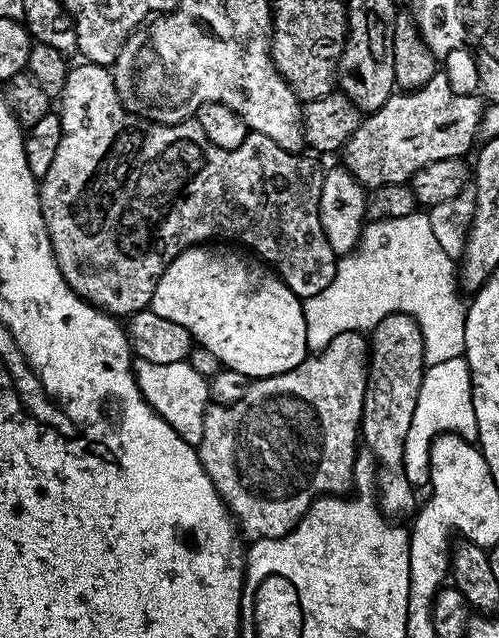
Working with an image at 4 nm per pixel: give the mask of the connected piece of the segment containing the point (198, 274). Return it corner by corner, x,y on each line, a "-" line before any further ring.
195,245
181,251
181,253
167,263
164,273
160,277
160,281
156,285
156,293
152,293
152,301
149,310
155,311
160,317
165,317
167,321
176,321
176,325
182,325
184,329
188,329
191,340
197,346
203,347
212,356
219,359
221,366
228,371
236,373
244,373
247,380
253,381
263,379
264,377
272,377
280,373
288,373
292,369
296,369
296,365
300,365
308,358
308,348
306,346
305,319
303,300
298,298
296,293
292,293
292,289
288,289
288,285
276,274
265,262
259,261
253,254
243,253
241,250
233,251
230,245

